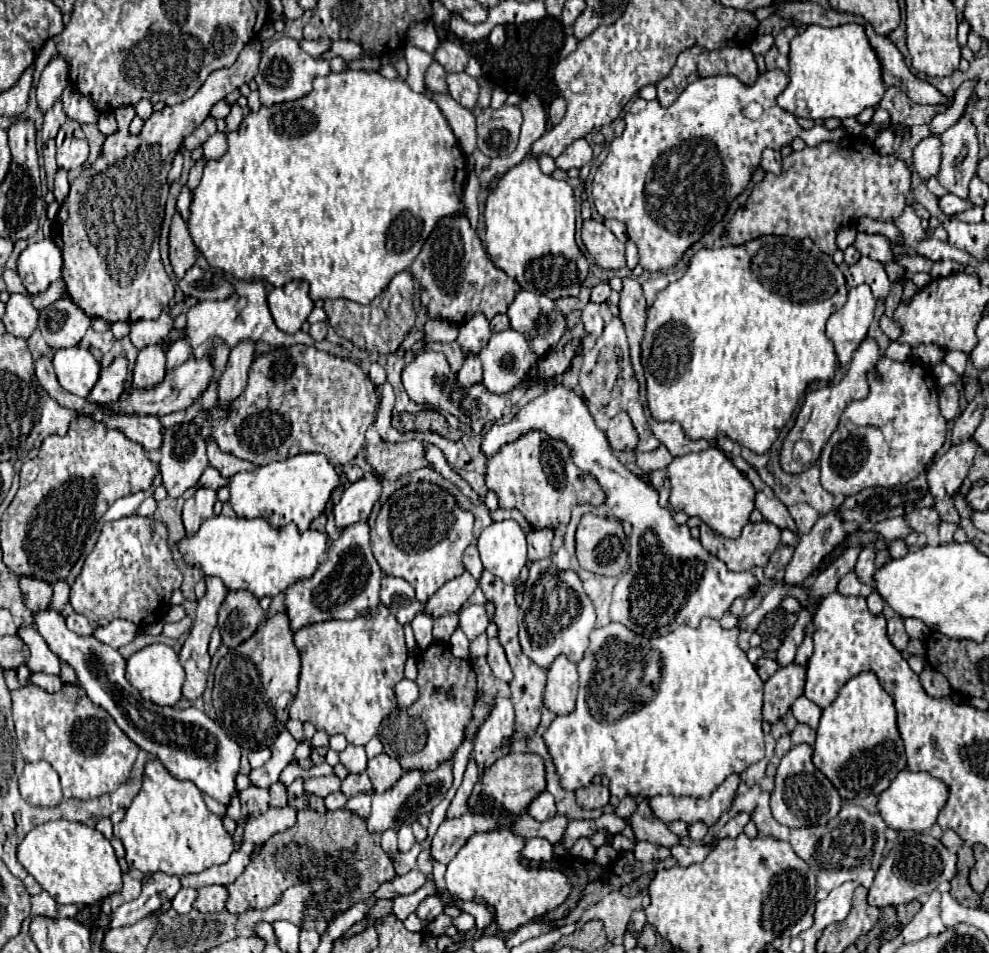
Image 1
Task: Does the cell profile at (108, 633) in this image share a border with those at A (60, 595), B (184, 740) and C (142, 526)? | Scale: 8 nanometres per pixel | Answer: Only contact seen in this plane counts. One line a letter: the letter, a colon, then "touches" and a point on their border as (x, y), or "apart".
A: apart
B: touches (104, 642)
C: touches (122, 619)

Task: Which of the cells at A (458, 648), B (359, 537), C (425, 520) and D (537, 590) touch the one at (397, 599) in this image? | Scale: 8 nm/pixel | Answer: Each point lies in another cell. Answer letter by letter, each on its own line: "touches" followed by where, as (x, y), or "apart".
A: apart
B: touches (379, 590)
C: touches (409, 584)
D: apart

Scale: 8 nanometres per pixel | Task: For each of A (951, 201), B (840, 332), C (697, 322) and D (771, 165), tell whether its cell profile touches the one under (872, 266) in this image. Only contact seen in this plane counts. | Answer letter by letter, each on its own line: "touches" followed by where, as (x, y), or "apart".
A: apart
B: touches (869, 288)
C: touches (844, 277)
D: apart

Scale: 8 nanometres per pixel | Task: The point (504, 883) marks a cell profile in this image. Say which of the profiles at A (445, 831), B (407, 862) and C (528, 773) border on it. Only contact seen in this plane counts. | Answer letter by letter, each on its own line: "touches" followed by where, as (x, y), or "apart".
A: touches (479, 831)
B: apart
C: touches (495, 804)

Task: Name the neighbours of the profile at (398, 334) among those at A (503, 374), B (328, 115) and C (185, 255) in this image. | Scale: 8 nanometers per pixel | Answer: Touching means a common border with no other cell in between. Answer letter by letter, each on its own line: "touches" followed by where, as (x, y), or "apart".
A: apart
B: touches (373, 299)
C: apart

